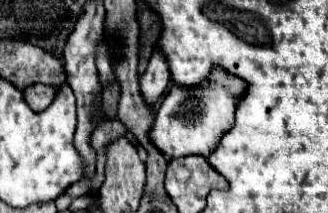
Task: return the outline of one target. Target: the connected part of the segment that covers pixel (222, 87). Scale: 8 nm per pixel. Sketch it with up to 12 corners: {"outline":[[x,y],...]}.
{"outline":[[213,66],[173,84],[151,140],[169,158],[209,158],[233,128],[247,82]]}

